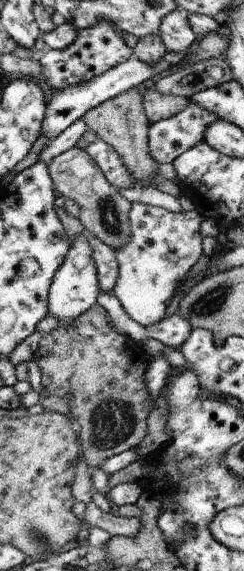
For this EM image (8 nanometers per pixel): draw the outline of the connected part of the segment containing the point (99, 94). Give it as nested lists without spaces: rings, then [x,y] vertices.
[[[164,50],[164,56],[154,62],[154,64],[146,64],[146,62],[140,62],[136,57],[130,56],[128,59],[122,60],[118,66],[106,70],[104,74],[100,76],[94,76],[86,82],[80,82],[80,84],[74,84],[74,86],[68,86],[62,90],[47,91],[46,110],[44,111],[44,118],[42,119],[41,132],[44,132],[44,136],[51,141],[56,138],[60,132],[62,132],[70,123],[78,121],[80,116],[98,106],[101,102],[134,88],[135,86],[142,85],[146,80],[150,80],[154,76],[161,76],[165,72],[168,72],[170,65],[176,66],[180,64],[185,58],[185,54],[176,54],[176,52],[170,52],[170,50]]]

